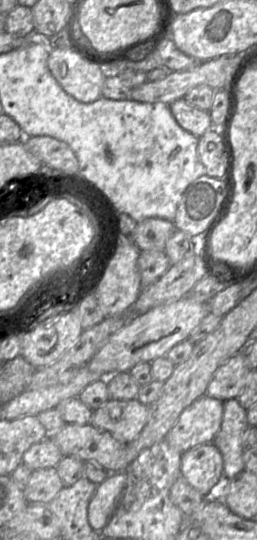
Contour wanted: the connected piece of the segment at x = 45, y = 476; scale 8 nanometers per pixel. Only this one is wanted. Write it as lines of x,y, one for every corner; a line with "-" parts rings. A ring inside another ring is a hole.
56,467
33,470
23,489
28,503
49,504
64,487

